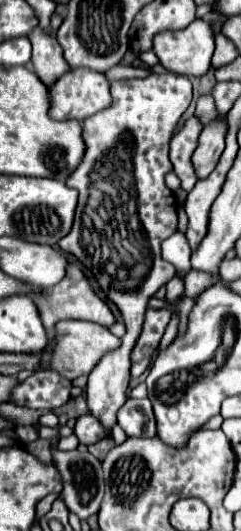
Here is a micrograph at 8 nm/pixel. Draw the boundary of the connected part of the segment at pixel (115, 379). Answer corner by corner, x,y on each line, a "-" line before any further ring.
153,73
145,79
121,79
111,83
111,95
113,105
109,109
83,121
83,141
87,143
87,151
79,167
71,173
71,177
67,177
67,185
79,191
79,205
71,233
57,243
63,253
71,253
93,273
101,291
117,305
127,329
121,337
121,345
115,351
109,351
109,355
103,355
103,359
95,365
85,389
91,415
95,415
107,429
117,423
117,411
127,399
127,387
131,381
131,351
141,333
147,301
175,275
175,267
161,257
161,241
177,231
177,199
165,185
165,175
173,171
169,161
169,141
179,117
191,103
191,81
175,73

